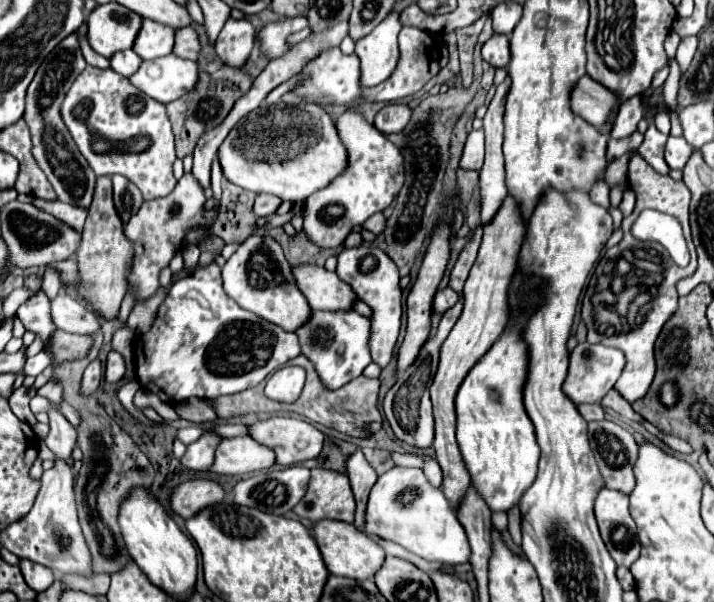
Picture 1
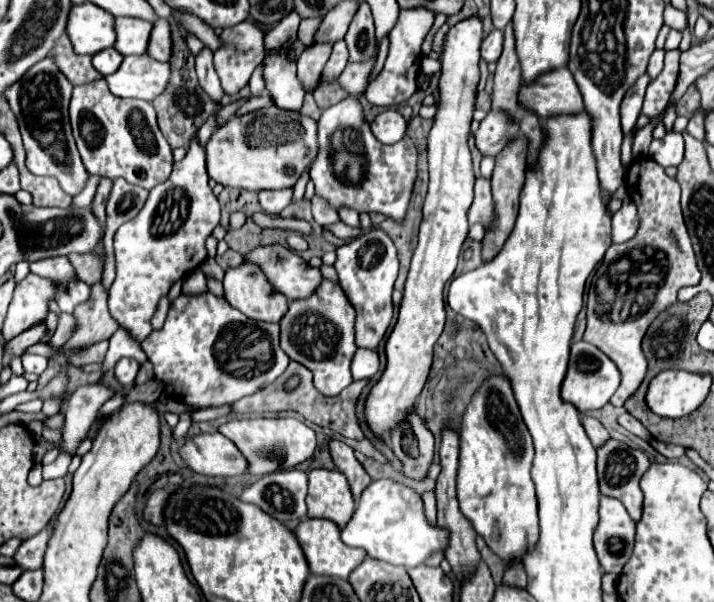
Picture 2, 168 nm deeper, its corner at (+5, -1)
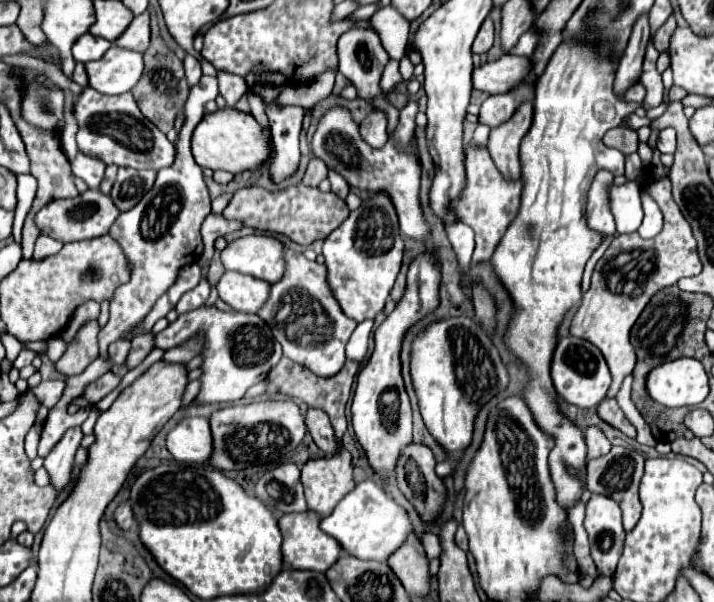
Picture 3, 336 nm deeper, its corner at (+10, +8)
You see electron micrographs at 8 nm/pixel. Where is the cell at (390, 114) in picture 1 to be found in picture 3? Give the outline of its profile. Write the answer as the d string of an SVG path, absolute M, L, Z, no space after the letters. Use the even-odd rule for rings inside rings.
M372 111L360 123L360 133L372 147L382 147L388 141L388 117L384 115L384 111Z

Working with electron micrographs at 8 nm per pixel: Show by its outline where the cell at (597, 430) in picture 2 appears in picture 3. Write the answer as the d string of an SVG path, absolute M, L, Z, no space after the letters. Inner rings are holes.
M590 425L584 429L584 439L586 439L586 445L588 445L588 459L594 459L594 457L600 457L604 453L610 451L610 441L606 439L606 435L596 427L596 425Z

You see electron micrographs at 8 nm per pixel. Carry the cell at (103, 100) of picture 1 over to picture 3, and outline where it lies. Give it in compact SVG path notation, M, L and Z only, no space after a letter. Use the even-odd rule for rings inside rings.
M84 87L82 93L74 97L72 113L78 123L78 149L88 157L96 157L106 165L154 171L160 171L174 161L174 145L142 115L132 93L112 97L100 95L98 91L92 91L92 87Z

